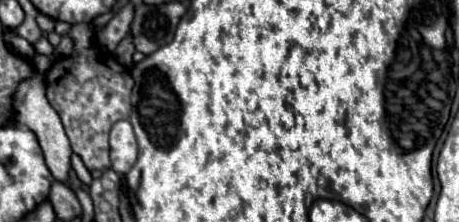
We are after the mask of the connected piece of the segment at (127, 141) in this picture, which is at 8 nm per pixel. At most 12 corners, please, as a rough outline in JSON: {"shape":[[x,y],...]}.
{"shape":[[128,120],[112,126],[109,144],[112,169],[126,174],[138,156]]}

